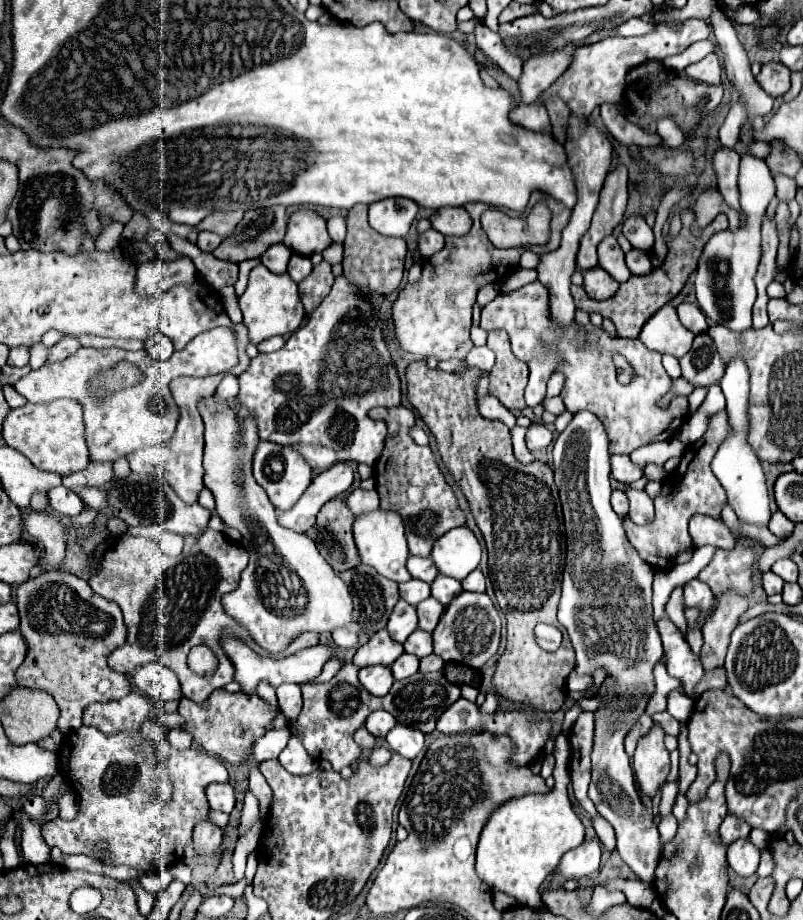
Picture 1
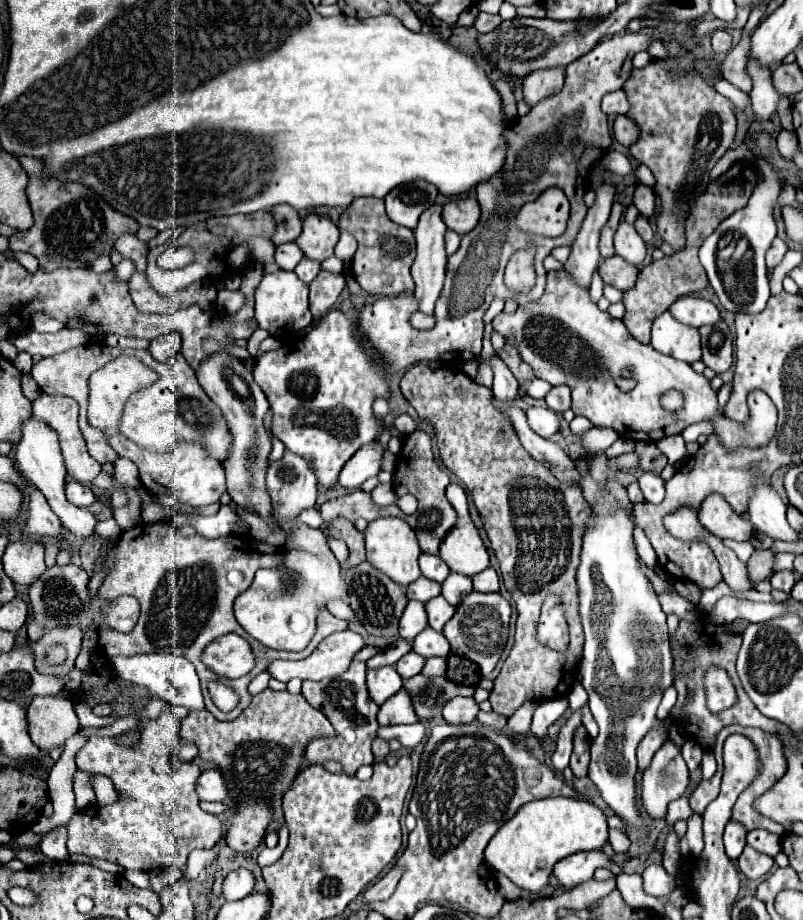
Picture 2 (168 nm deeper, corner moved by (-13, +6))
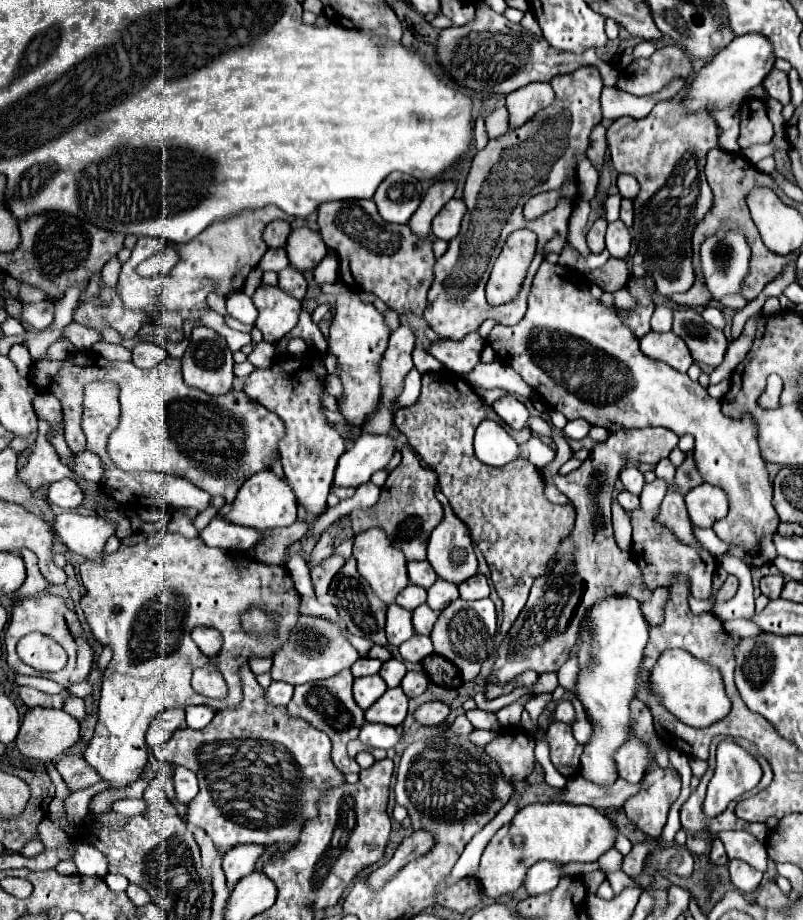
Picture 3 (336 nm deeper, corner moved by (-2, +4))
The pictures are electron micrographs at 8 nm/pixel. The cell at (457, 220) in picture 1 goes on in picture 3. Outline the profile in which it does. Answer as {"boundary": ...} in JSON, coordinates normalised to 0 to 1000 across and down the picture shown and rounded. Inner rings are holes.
{"boundary":[[[559,217],[554,224],[552,224],[552,230],[547,230],[544,235],[542,235],[542,239],[539,239],[539,248],[537,248],[537,252],[539,252],[539,257],[542,259],[547,259],[547,261],[554,261],[554,263],[559,263],[559,261],[564,261],[567,257],[569,257],[569,252],[572,252],[572,246],[574,246],[574,239],[577,239],[577,235],[579,235],[579,220],[577,217]]]}

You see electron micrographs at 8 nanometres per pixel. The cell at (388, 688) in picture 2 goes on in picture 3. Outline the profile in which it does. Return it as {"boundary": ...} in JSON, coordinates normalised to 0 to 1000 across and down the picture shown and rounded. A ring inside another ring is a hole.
{"boundary":[[[472,733],[457,735],[457,737],[442,737],[440,743],[440,759],[447,770],[457,772],[465,763],[469,763],[479,754],[482,746],[477,743],[477,737]]]}

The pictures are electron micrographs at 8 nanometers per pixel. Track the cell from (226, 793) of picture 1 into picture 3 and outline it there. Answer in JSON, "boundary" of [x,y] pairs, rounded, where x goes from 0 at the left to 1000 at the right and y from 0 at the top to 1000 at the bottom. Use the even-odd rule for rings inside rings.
{"boundary":[[[225,833],[218,837],[215,854],[218,854],[218,865],[220,865],[220,870],[225,874],[238,872],[245,865],[245,861],[248,861],[243,839],[235,839],[233,835],[225,835]]]}

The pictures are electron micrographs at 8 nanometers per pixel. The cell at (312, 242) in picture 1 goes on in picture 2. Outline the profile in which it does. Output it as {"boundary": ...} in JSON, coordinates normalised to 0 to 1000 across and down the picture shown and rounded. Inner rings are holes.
{"boundary":[[[384,233],[379,237],[379,250],[369,259],[369,265],[374,267],[379,278],[401,285],[416,276],[421,257],[421,246],[408,235]]]}

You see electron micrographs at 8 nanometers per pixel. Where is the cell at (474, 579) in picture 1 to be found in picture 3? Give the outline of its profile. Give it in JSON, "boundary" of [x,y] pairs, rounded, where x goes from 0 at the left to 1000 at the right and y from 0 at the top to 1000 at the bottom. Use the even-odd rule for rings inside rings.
{"boundary":[[[592,624],[577,635],[572,635],[572,648],[577,652],[599,652],[609,648],[609,635],[601,624]]]}

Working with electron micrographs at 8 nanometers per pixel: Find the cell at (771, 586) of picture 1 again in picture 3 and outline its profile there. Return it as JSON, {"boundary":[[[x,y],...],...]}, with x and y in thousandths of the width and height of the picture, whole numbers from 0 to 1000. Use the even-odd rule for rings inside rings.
{"boundary":[[[973,624],[968,626],[953,626],[948,628],[948,643],[955,648],[955,650],[970,650],[973,641],[975,641],[975,635],[978,635],[978,628]]]}

